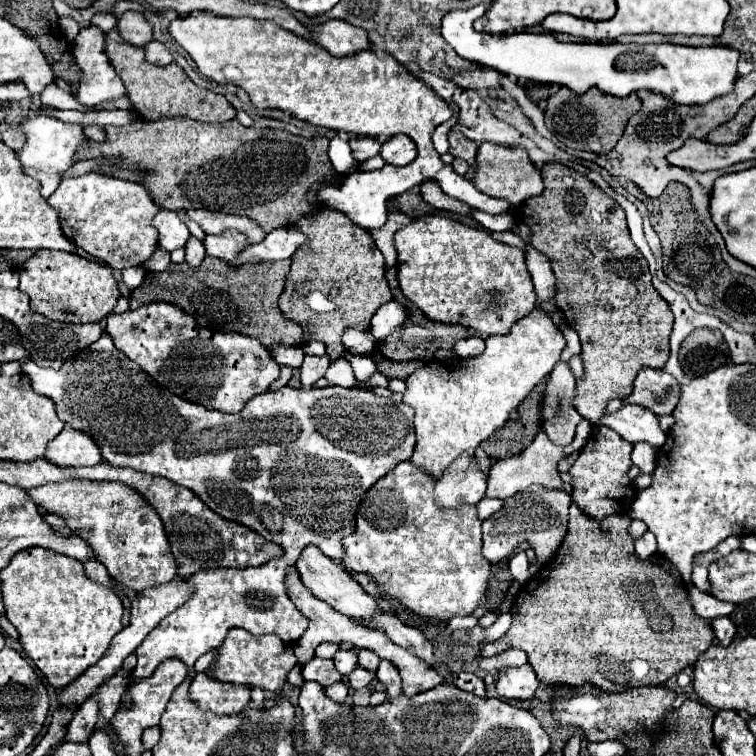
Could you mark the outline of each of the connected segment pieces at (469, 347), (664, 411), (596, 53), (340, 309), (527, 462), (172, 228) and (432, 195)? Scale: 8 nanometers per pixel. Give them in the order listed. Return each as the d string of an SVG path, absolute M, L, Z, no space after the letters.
M468 337L468 339L462 339L454 345L454 351L460 355L460 357L478 357L482 351L484 351L484 339L482 337Z
M642 369L634 381L634 391L624 404L642 405L656 415L670 415L680 399L680 385L664 369Z
M472 9L446 13L442 19L442 37L460 57L516 79L566 85L574 93L586 93L590 87L598 87L614 97L628 97L634 91L648 89L682 105L704 105L714 97L730 93L736 81L736 63L740 57L736 49L722 45L688 47L672 43L564 43L550 33L526 31L498 37L474 31Z
M324 209L312 219L294 225L304 231L310 241L292 255L292 269L284 293L280 295L280 311L284 317L300 323L310 337L326 345L326 355L336 361L344 357L342 333L348 327L368 331L376 309L392 299L384 277L384 257L374 247L370 233L354 223L342 211Z
M582 419L577 425L576 433L573 442L566 447L558 447L554 445L546 435L544 431L538 431L536 439L524 449L522 455L518 457L508 457L508 459L498 459L492 469L490 469L490 475L488 475L488 489L486 489L486 497L496 497L496 499L508 499L508 497L514 497L518 493L522 493L524 489L528 489L530 485L542 485L542 487L548 487L548 489L560 489L562 487L562 479L558 475L558 461L564 459L564 457L572 454L573 452L579 452L586 445L588 437L592 432L592 424Z
M160 209L160 213L154 217L154 227L158 229L158 245L166 251L180 249L190 239L190 231L176 211Z
M426 181L422 183L422 197L434 205L436 209L444 209L444 211L452 211L452 213L458 213L458 215L470 215L472 213L472 207L458 201L458 199L452 199L448 197L440 187L438 183L434 181Z

